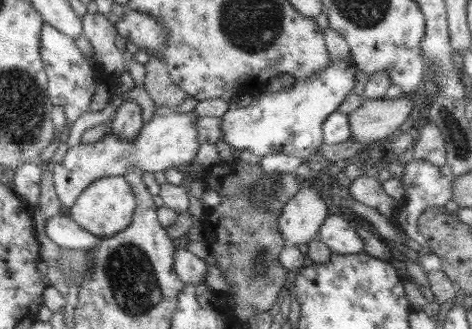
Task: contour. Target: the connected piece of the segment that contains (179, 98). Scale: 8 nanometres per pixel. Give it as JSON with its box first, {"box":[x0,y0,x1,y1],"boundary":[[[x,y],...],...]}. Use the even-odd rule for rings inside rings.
{"box":[144,56,188,109],"boundary":[[[150,56],[149,62],[144,66],[147,71],[145,91],[157,106],[176,109],[188,98],[188,95],[171,81],[169,70],[161,60]]]}

